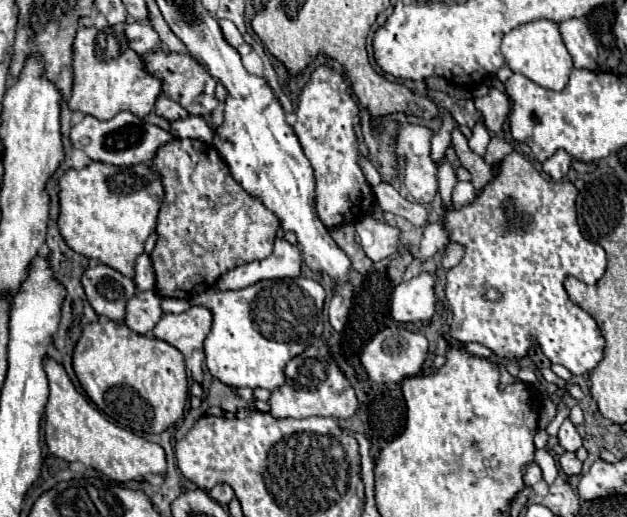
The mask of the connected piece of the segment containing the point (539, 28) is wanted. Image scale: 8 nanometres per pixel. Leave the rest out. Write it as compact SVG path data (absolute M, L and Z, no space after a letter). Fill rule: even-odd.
M534 20L510 30L502 40L502 54L512 72L520 72L542 88L562 90L572 72L572 56L568 54L560 36L558 24L552 20Z

